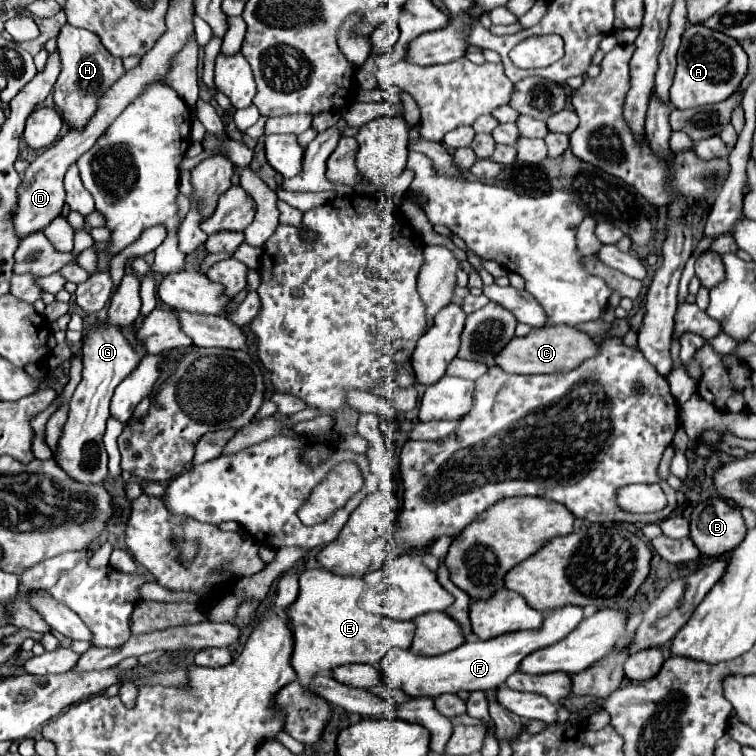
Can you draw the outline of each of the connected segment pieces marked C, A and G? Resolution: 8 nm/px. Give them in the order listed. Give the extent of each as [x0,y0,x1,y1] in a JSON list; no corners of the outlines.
[[496,326,598,374],[670,26,748,110],[54,322,140,484]]

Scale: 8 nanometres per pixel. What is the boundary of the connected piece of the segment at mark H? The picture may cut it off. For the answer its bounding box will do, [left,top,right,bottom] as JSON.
[54,24,126,128]

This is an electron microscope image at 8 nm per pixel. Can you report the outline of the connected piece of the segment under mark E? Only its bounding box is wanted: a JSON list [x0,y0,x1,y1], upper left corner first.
[288,570,416,690]

